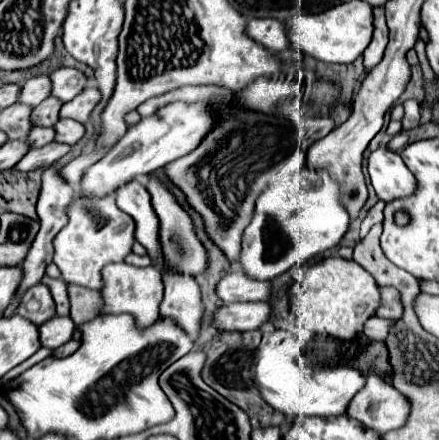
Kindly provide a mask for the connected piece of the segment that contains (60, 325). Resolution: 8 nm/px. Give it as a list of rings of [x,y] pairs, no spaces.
[[[55,316],[55,318],[51,318],[39,326],[41,344],[45,348],[63,346],[65,342],[69,342],[73,338],[73,332],[75,332],[75,324],[69,316]]]

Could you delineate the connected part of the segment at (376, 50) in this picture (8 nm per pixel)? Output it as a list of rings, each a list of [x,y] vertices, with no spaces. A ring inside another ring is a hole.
[[[375,8],[375,36],[373,36],[371,44],[367,46],[367,50],[363,52],[365,70],[371,70],[381,62],[387,40],[389,40],[389,32],[387,32],[387,24],[383,20],[383,8]]]

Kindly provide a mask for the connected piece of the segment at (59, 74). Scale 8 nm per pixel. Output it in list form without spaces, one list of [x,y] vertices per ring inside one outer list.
[[[59,68],[49,74],[53,90],[51,94],[63,102],[73,100],[87,84],[87,76],[77,68]]]

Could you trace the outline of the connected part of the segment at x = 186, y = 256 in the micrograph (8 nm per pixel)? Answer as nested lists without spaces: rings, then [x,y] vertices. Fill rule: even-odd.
[[[149,178],[147,190],[151,194],[151,204],[153,204],[153,208],[155,208],[157,216],[159,216],[159,222],[161,222],[159,242],[161,242],[163,254],[167,256],[167,262],[173,268],[179,268],[179,272],[187,272],[191,276],[197,276],[199,272],[203,272],[207,268],[207,256],[205,256],[205,248],[201,246],[197,236],[193,234],[193,226],[191,226],[191,220],[189,220],[187,212],[181,206],[177,206],[171,192],[165,186],[161,186],[159,180]]]

